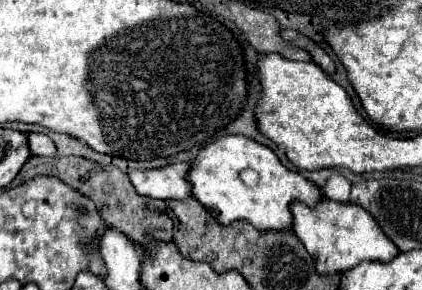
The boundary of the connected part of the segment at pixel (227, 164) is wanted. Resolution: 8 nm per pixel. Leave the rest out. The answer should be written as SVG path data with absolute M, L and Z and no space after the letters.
M227 135L203 147L191 163L187 179L193 185L193 197L199 199L219 223L229 225L245 219L259 231L291 231L291 203L299 201L315 209L319 201L325 199L319 185L297 171L289 171L269 147L243 135Z

